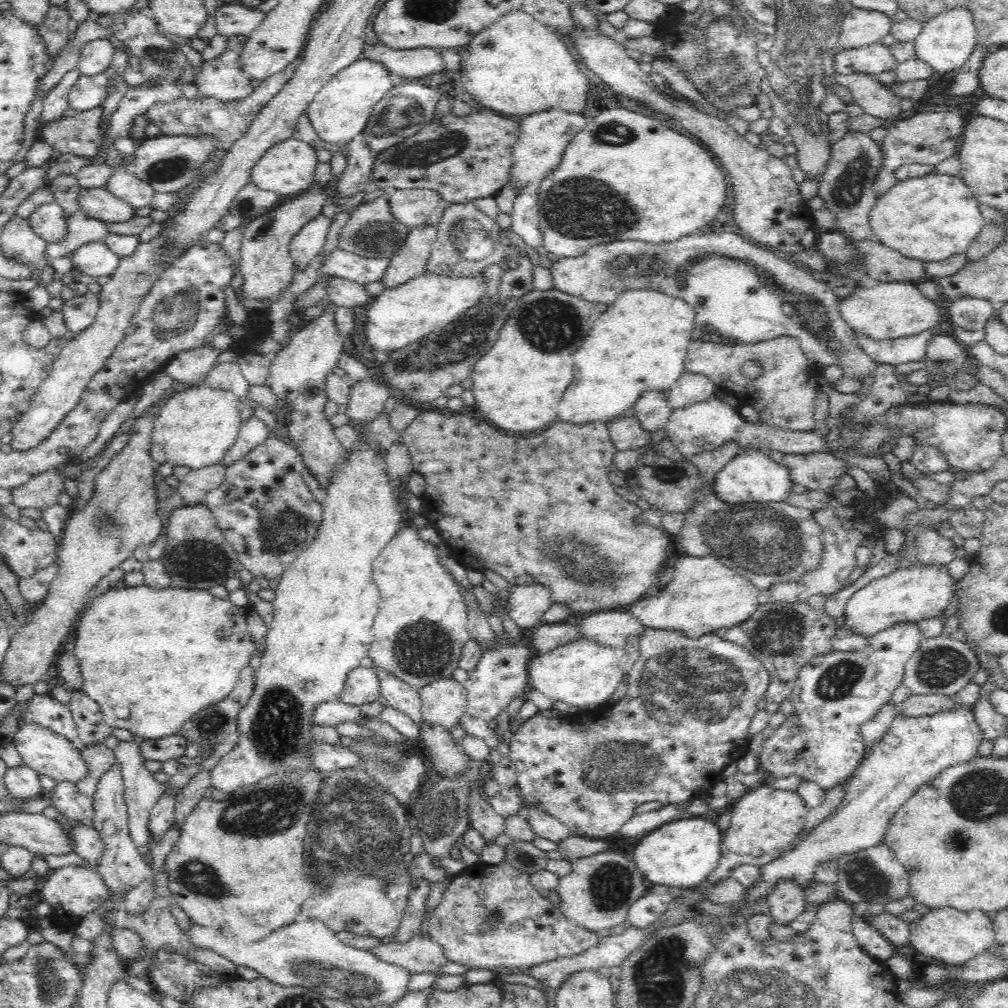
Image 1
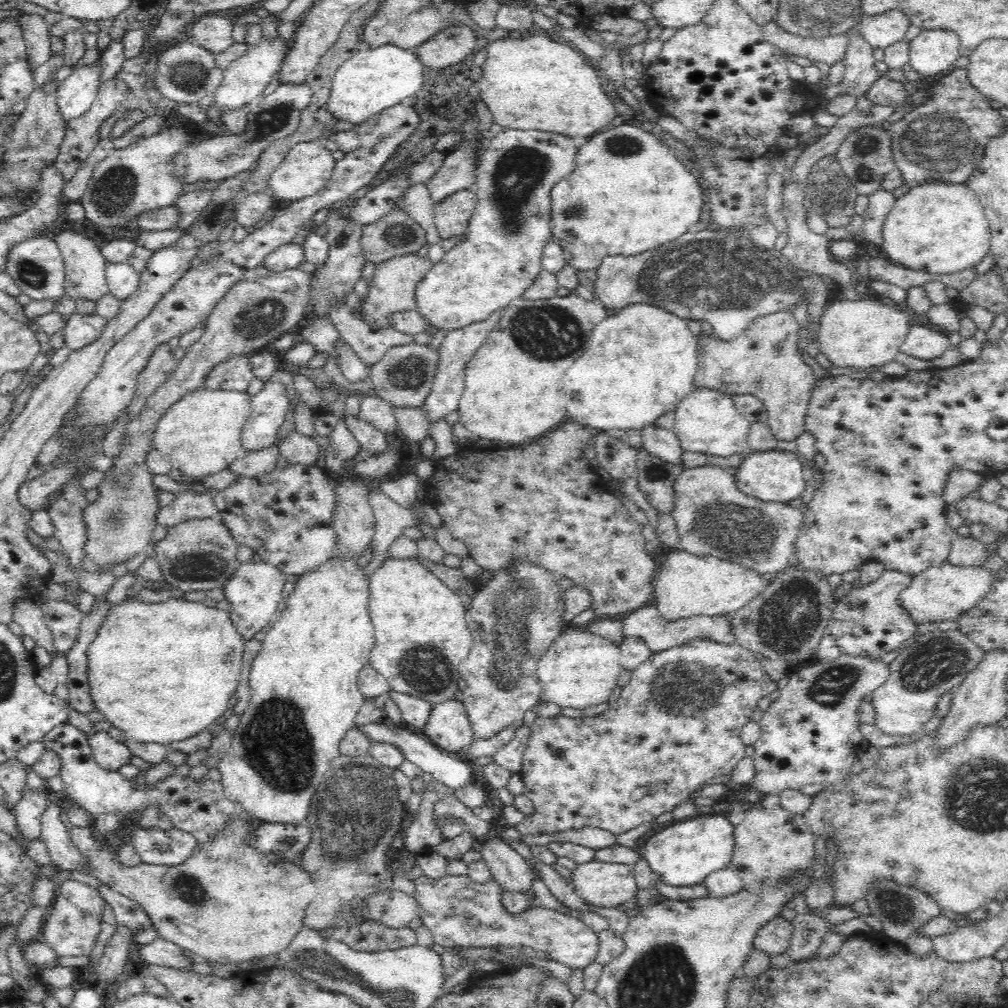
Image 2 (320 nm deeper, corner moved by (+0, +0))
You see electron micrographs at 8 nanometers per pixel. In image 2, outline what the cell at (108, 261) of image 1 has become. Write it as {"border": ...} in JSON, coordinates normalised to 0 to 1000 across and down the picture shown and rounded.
{"border":[[[105,260],[105,274],[108,291],[119,300],[129,296],[139,283],[139,271],[126,260],[117,262]]]}

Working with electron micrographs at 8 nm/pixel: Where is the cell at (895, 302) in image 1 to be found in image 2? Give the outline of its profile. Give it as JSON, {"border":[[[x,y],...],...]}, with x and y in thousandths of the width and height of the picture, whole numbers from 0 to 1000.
{"border":[[[863,292],[854,298],[829,298],[819,303],[813,315],[812,346],[829,365],[873,364],[888,357],[904,323],[900,310],[877,303]]]}

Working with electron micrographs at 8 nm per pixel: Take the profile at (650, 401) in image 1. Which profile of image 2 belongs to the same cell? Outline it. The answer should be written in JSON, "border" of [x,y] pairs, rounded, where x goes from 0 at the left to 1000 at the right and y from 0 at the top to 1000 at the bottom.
{"border":[[[644,422],[637,427],[638,442],[645,450],[659,458],[677,461],[677,443],[672,431],[668,427],[651,425]]]}

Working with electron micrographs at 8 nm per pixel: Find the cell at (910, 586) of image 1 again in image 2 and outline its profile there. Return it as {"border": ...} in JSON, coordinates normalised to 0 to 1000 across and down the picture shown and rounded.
{"border":[[[940,558],[925,562],[905,572],[903,581],[893,589],[893,599],[910,621],[920,617],[950,616],[956,607],[968,603],[980,591],[986,571],[987,568],[977,563],[946,562]]]}

